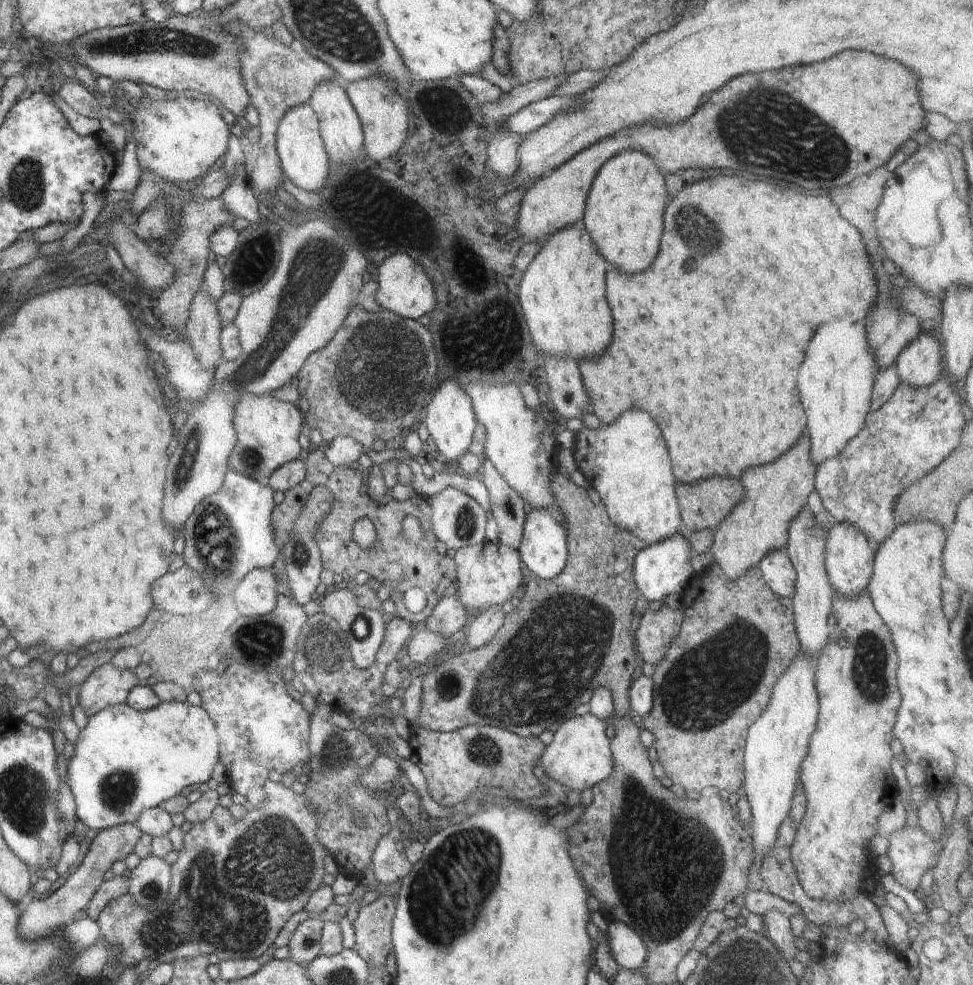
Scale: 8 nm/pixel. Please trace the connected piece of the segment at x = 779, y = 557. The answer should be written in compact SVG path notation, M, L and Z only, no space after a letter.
M786 547L766 554L759 562L759 567L766 584L776 595L784 598L794 596L797 574Z

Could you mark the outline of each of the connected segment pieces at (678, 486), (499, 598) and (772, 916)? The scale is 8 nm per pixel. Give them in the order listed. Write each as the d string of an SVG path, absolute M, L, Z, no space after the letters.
M732 477L704 478L690 484L676 482L675 480L674 488L681 520L693 531L715 530L734 507L746 500L746 491L742 486L742 482L740 482L740 479Z
M484 539L478 546L459 548L454 555L456 562L456 590L455 596L463 606L469 618L488 606L502 605L510 600L522 583L522 568L518 549L504 544L492 544Z
M777 909L768 910L763 918L767 937L787 960L794 957L797 948L794 945L795 936L792 934L789 919Z

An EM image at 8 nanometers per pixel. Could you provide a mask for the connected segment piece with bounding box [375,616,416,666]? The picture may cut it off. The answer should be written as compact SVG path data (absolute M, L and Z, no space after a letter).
M394 616L386 624L384 640L375 656L376 662L388 666L393 660L398 660L415 630L412 623Z

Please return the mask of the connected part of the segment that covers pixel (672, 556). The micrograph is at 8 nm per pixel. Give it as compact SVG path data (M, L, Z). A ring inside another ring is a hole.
M681 532L662 542L648 545L648 548L643 548L636 554L632 575L643 597L639 612L643 613L648 603L654 600L660 602L665 600L668 594L681 595L684 592L688 580L695 574L691 564L693 557L692 548Z

